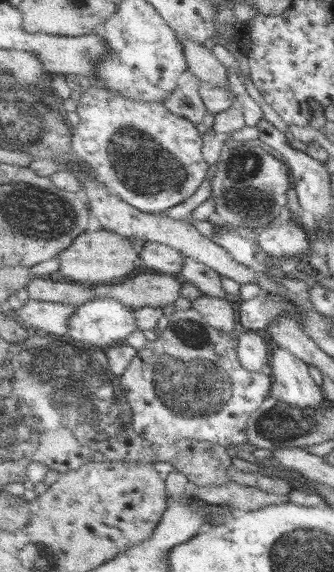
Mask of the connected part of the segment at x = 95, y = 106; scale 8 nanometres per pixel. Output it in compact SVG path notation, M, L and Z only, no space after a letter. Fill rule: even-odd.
M90 86L86 91L81 92L81 98L76 102L77 112L79 116L79 123L72 127L72 145L75 152L78 154L78 158L83 162L86 162L97 175L98 180L101 180L103 185L107 186L113 194L120 196L123 200L126 200L129 204L135 205L135 208L139 208L143 212L153 213L161 215L162 212L170 210L170 208L176 208L178 205L184 204L186 201L190 201L196 195L199 187L202 186L203 181L206 179L207 170L209 170L209 164L204 157L203 147L204 138L202 137L203 129L194 125L190 120L177 116L171 112L163 102L147 102L146 100L131 100L125 98L120 92L114 92L110 88L104 88L103 86Z

